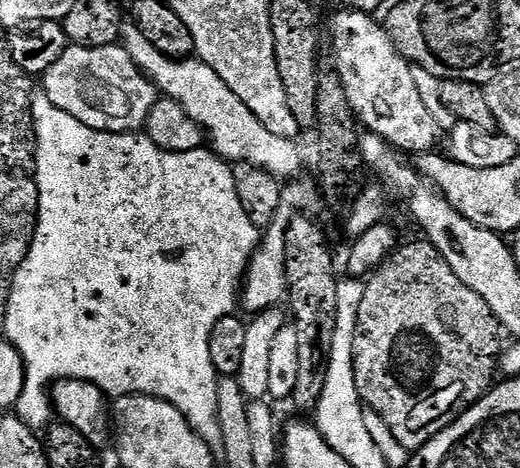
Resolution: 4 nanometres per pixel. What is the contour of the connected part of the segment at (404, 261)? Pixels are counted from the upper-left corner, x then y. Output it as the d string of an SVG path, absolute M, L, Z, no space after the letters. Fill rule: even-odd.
M402 243L377 267L377 271L364 281L365 293L363 302L359 302L359 318L353 343L355 386L359 390L364 407L373 408L375 414L379 414L379 418L383 418L383 422L387 422L387 426L391 426L391 434L395 434L395 438L399 438L399 442L410 450L423 447L430 438L443 431L457 417L462 416L476 400L480 400L493 387L495 383L493 375L498 375L499 361L503 351L503 343L501 344L503 329L495 318L495 314L491 314L491 306L487 306L487 302L483 302L483 298L479 298L479 294L475 294L475 290L471 290L471 286L463 286L463 282L459 282L459 278L455 278L455 270L451 270L451 266L447 266L447 262L439 254L439 250L435 250L433 244L420 243Z

